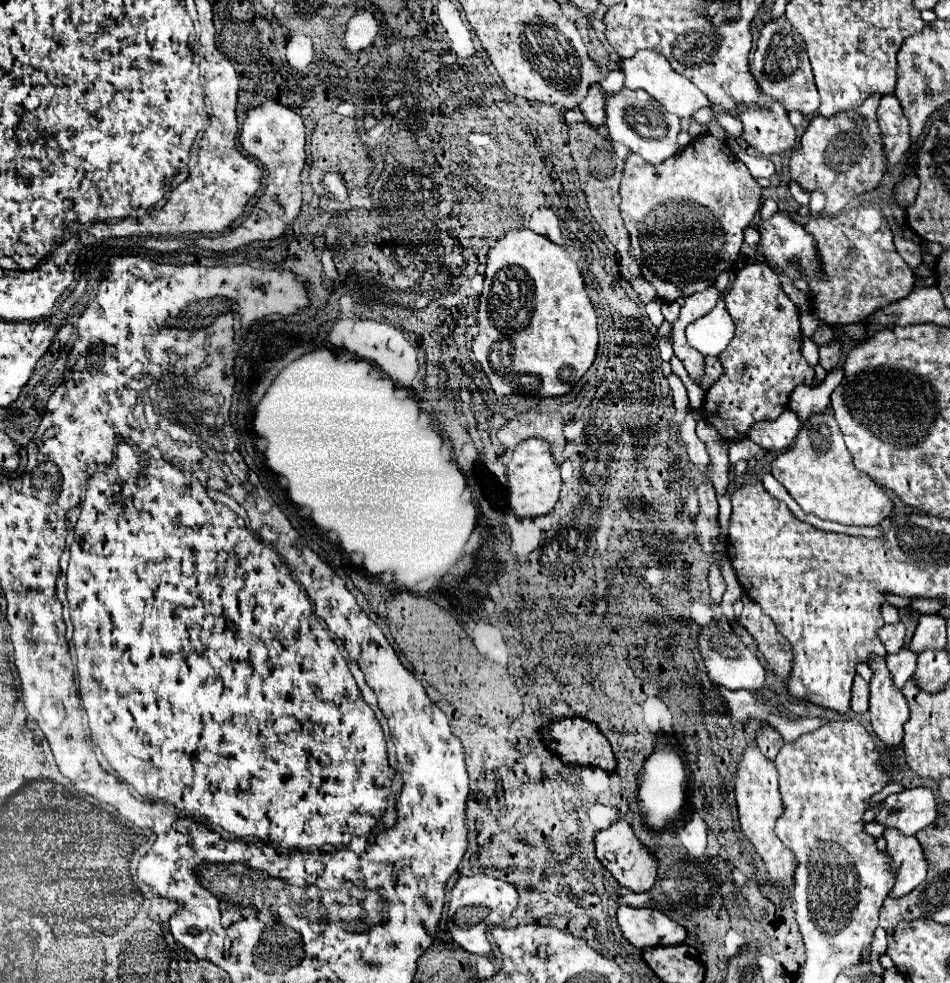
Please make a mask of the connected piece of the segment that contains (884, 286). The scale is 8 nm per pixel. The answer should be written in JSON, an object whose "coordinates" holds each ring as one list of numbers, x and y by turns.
{"coordinates":[[850,212,850,218,830,218,830,216,818,216,818,218,810,218,806,222,806,230,810,234,814,234,816,238,816,246,826,270,826,280,818,282,818,280,808,280,812,292,814,292,814,312,828,322,830,326,836,324,856,324,860,320,864,320,868,314,872,314,878,308,884,308,890,302,896,302,904,296,908,296,914,290,914,272,910,270,910,266,900,258,900,254,894,248,892,242,892,230,890,226,884,222,884,234,864,234,860,230,854,228,854,212]]}

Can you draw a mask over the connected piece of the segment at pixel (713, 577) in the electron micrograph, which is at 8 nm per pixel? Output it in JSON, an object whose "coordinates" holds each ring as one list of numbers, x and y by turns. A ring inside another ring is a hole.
{"coordinates":[[712,564,710,566,710,574,708,574,708,584,710,584,710,596,716,604,722,602,722,594,726,590,726,584,724,584,724,578,720,576,720,570]]}

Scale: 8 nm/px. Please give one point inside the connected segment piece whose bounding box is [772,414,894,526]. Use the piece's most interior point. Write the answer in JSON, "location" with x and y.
{"location":[818,473]}

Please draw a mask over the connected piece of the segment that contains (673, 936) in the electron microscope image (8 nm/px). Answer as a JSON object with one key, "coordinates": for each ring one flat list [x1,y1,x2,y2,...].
{"coordinates":[[622,904,616,916,622,934,632,946,640,950,650,946,682,944,688,936,686,928,682,928,656,908,632,908]]}

